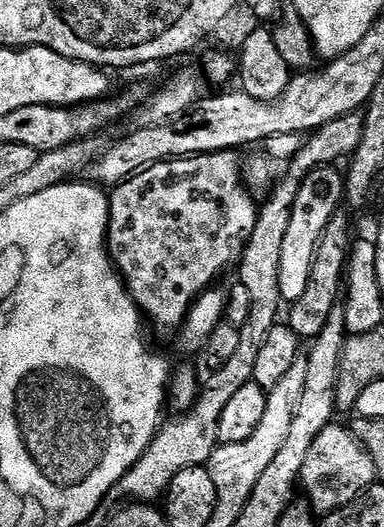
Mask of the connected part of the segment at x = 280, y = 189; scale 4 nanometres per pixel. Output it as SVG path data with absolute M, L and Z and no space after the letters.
M355 113L345 115L336 121L328 121L318 131L309 132L306 144L294 155L290 163L290 175L294 179L282 179L269 188L263 202L258 208L256 229L252 229L252 237L242 250L242 257L237 264L237 282L248 288L252 300L252 313L248 313L248 321L241 327L240 349L216 372L207 374L207 379L198 388L198 395L190 410L183 411L169 423L163 422L157 435L150 442L150 448L138 458L136 465L106 494L105 502L113 505L123 501L137 501L142 505L150 505L165 496L168 485L176 473L189 467L200 467L209 464L212 453L219 447L218 430L220 416L228 406L228 400L244 385L252 382L256 369L256 357L260 357L260 348L268 333L280 321L278 310L283 310L284 300L280 293L280 249L284 245L284 237L288 234L288 221L292 217L292 205L296 201L299 181L317 167L329 167L337 164L337 159L345 160L354 154L356 145L360 145L360 137L364 137L362 115Z

